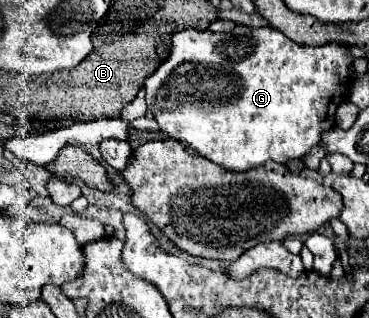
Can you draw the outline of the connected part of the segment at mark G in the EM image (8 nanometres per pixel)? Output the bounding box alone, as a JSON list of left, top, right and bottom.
[145,25,351,171]

